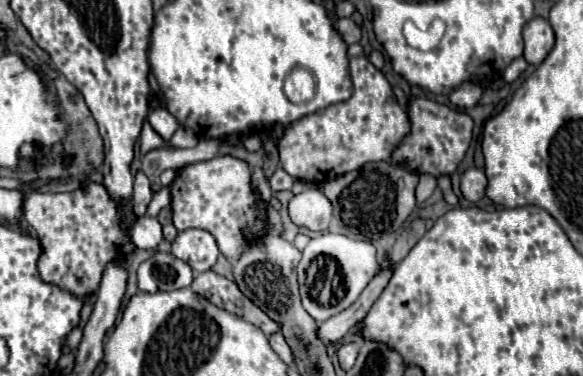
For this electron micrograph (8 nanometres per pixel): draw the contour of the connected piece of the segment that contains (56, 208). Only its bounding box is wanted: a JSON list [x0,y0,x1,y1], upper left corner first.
[22,183,134,297]

